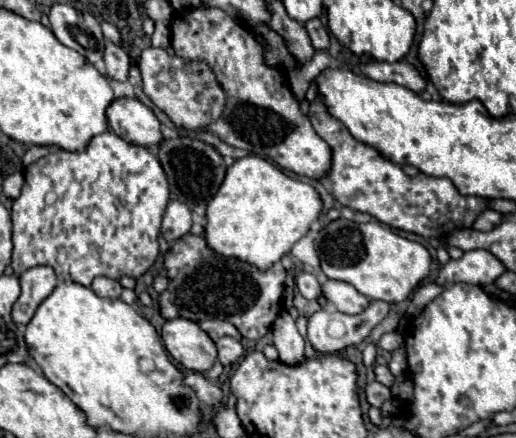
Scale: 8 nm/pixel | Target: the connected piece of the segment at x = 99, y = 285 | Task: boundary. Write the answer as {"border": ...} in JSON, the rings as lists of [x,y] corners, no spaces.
{"border":[[[98,276],[92,282],[92,290],[94,290],[94,294],[98,294],[102,298],[118,298],[122,294],[120,282],[112,280],[112,278],[106,278],[106,276]]]}

